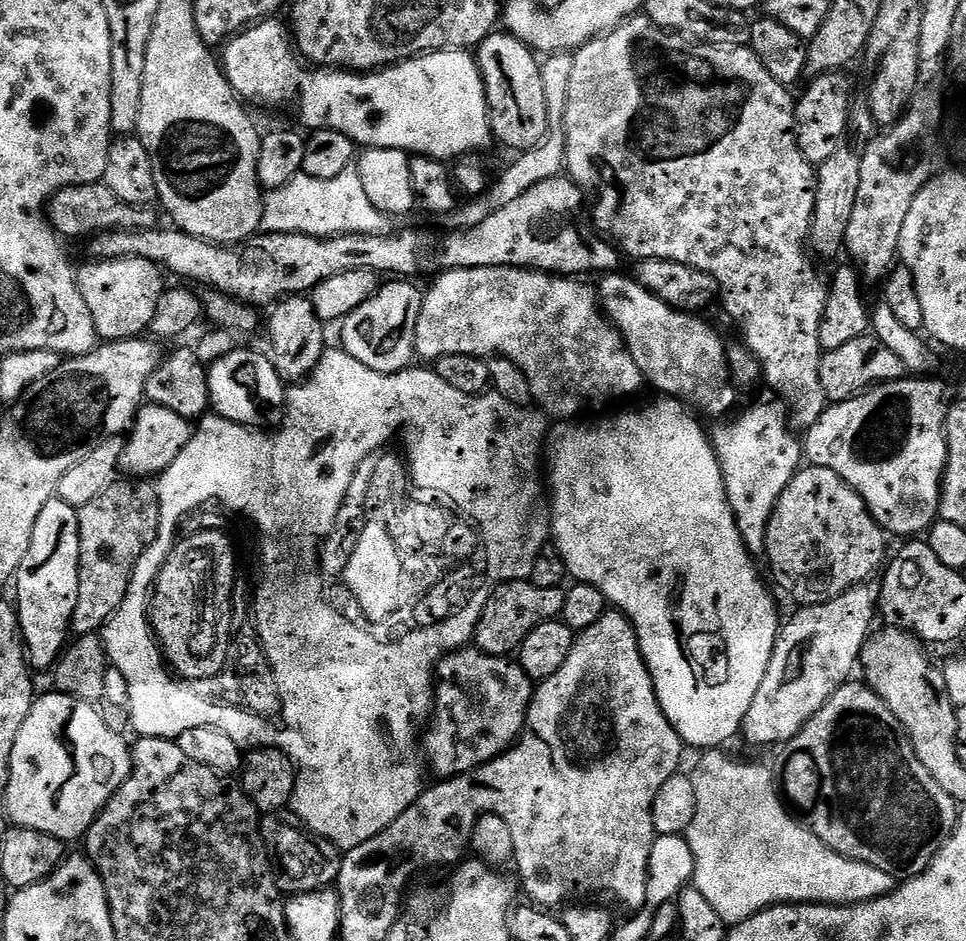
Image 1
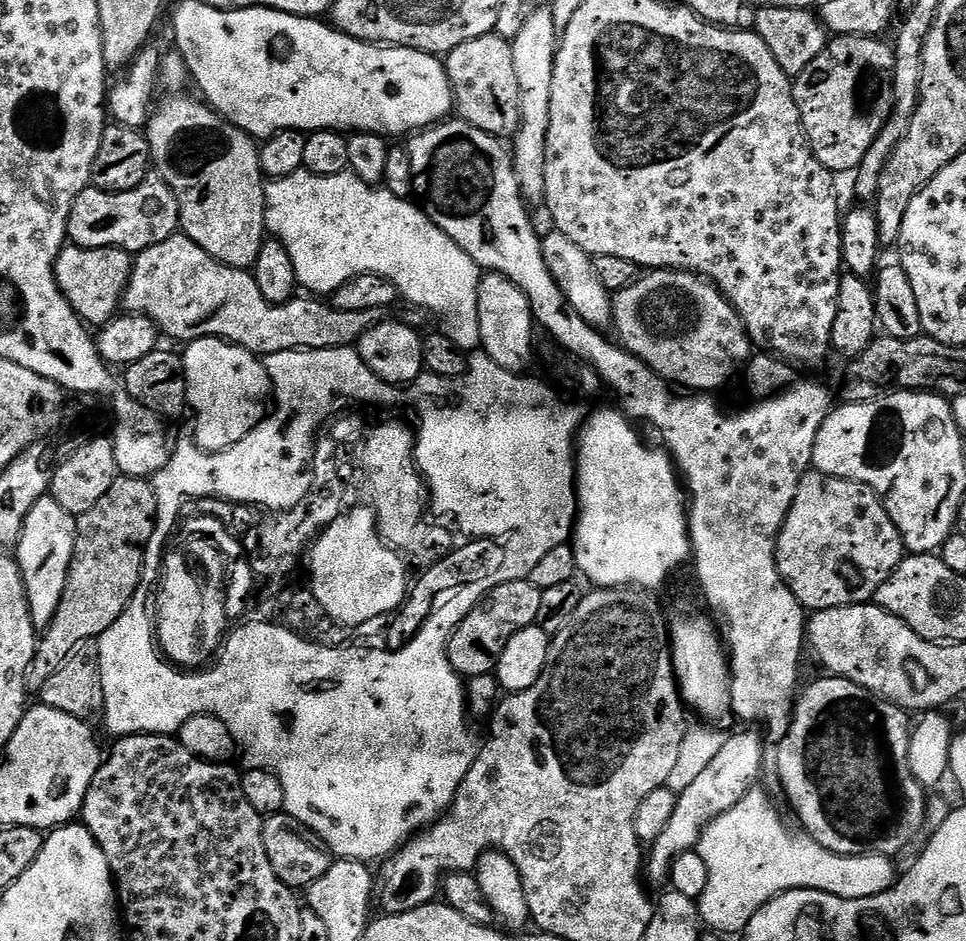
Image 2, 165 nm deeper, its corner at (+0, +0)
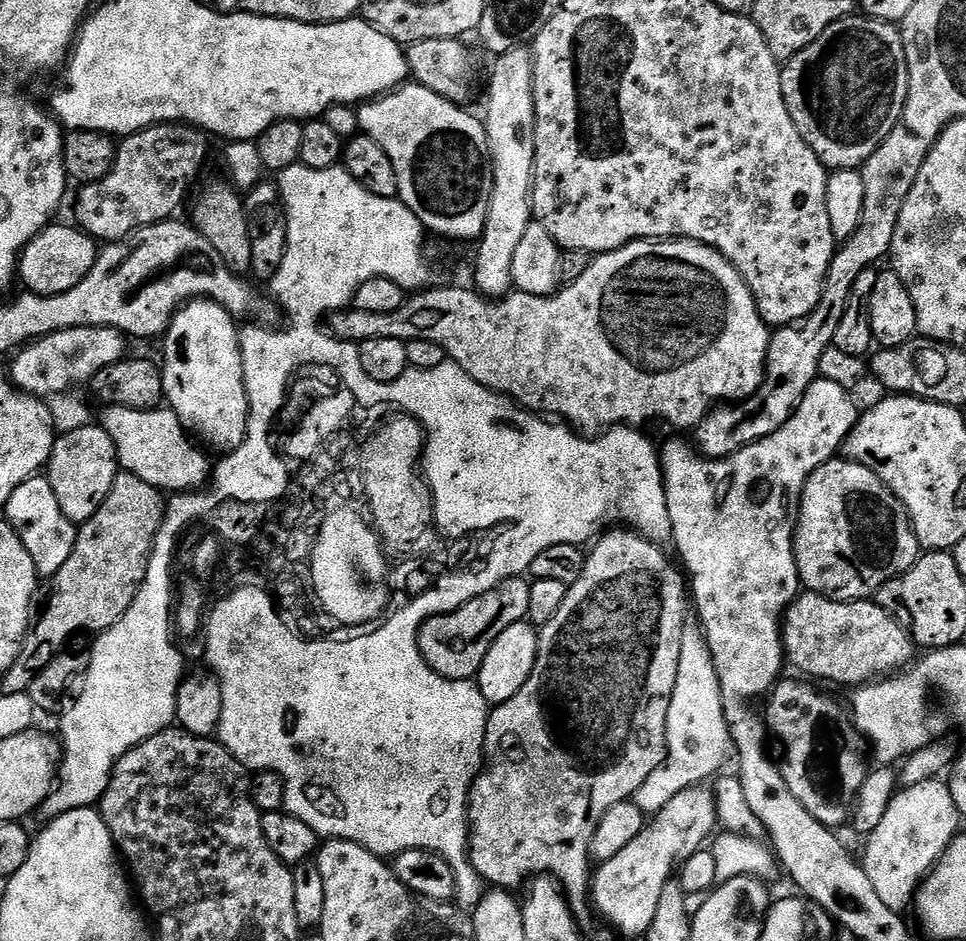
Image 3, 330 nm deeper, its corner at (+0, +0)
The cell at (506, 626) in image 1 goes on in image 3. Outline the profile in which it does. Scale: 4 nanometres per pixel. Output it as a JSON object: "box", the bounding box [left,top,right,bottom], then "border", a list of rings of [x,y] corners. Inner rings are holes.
{"box":[416,578,530,680],"border":[[[524,578],[503,580],[478,598],[458,606],[458,610],[430,618],[416,634],[418,650],[432,669],[446,680],[472,680],[480,671],[486,650],[494,638],[514,622],[525,619],[530,610],[530,583]]]}

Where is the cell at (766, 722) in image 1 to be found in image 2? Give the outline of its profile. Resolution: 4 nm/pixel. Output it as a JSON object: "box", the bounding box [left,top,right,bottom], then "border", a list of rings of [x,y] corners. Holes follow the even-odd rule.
{"box":[646,730,766,884],"border":[[[748,730],[752,732],[736,732],[733,736],[729,735],[724,741],[722,751],[714,757],[714,762],[710,762],[710,766],[706,766],[706,770],[702,770],[702,775],[693,782],[691,786],[686,786],[686,790],[682,790],[676,798],[674,806],[674,814],[670,814],[670,822],[666,822],[666,830],[662,830],[662,834],[656,840],[651,841],[649,851],[646,856],[646,876],[653,880],[654,883],[660,884],[669,879],[672,863],[675,862],[683,852],[693,851],[699,845],[700,837],[703,836],[705,828],[711,825],[714,818],[718,818],[726,810],[730,810],[730,806],[742,799],[742,797],[753,791],[756,779],[760,776],[760,767],[764,764],[764,744],[766,740],[759,731]]]}

